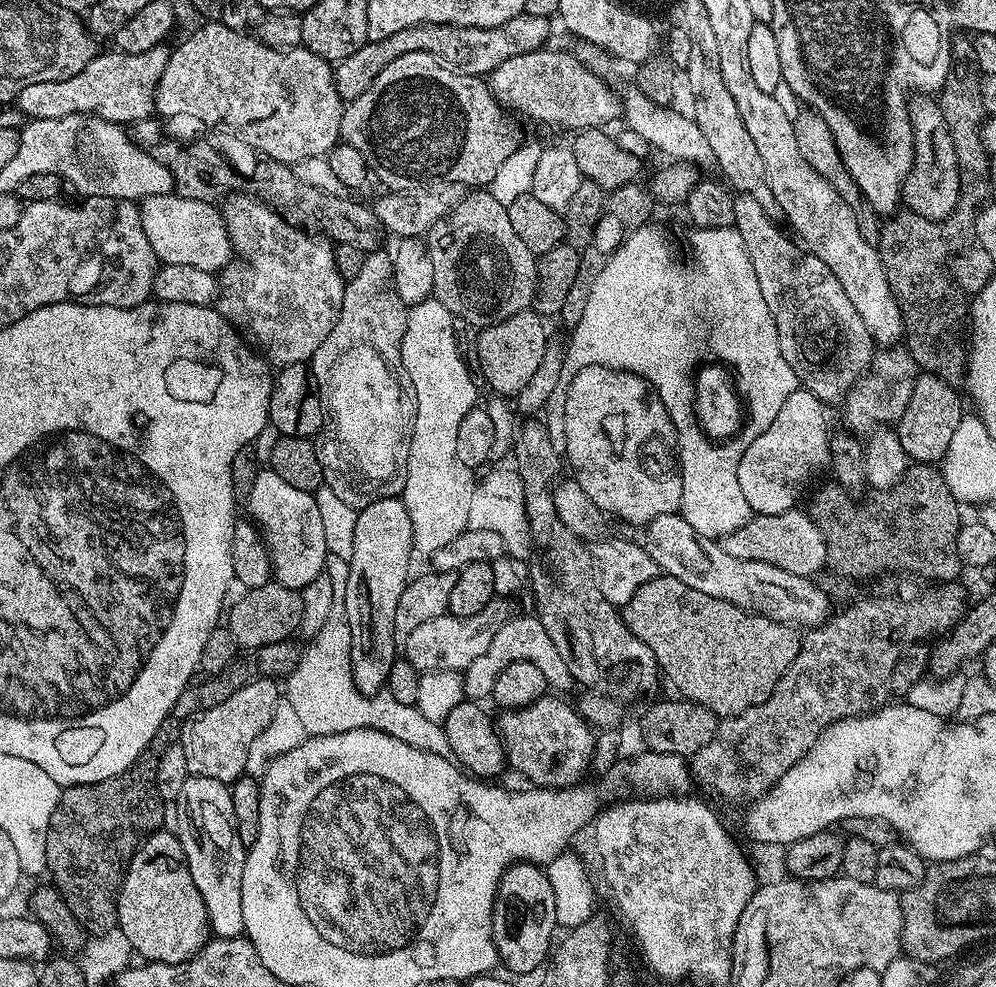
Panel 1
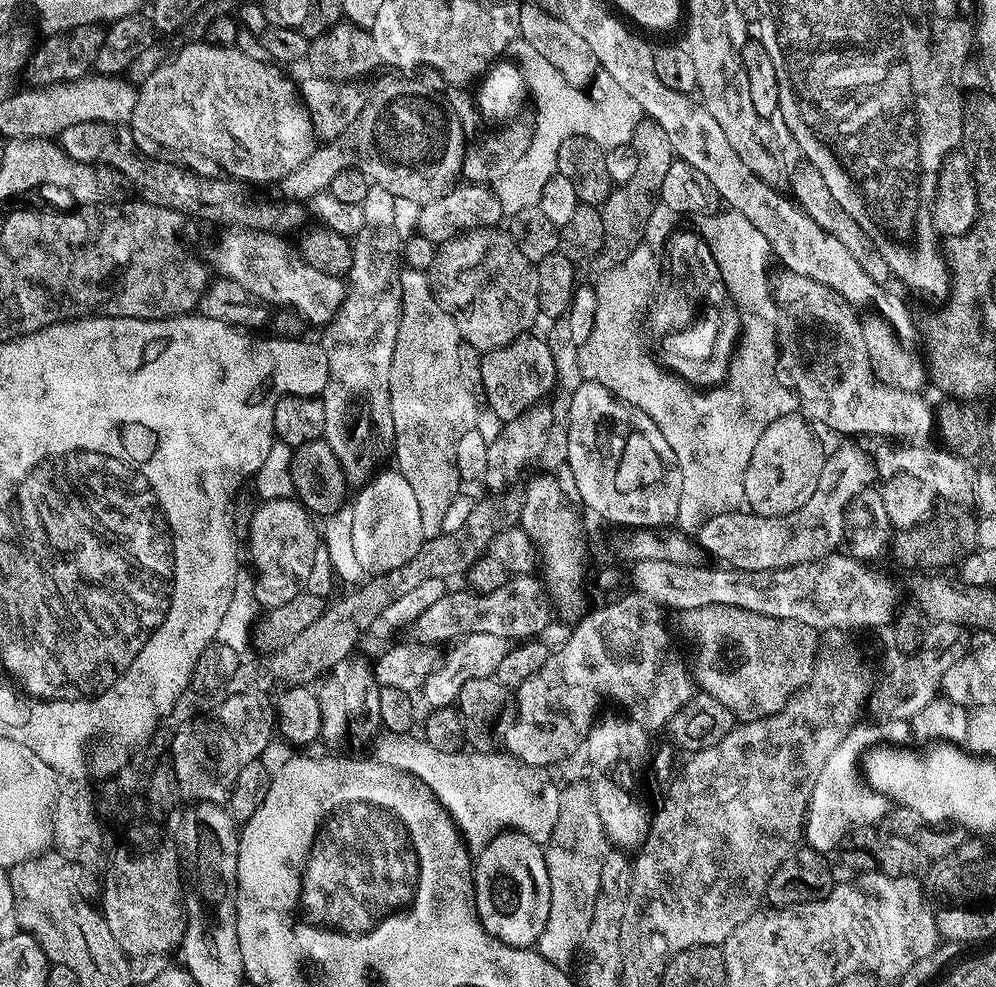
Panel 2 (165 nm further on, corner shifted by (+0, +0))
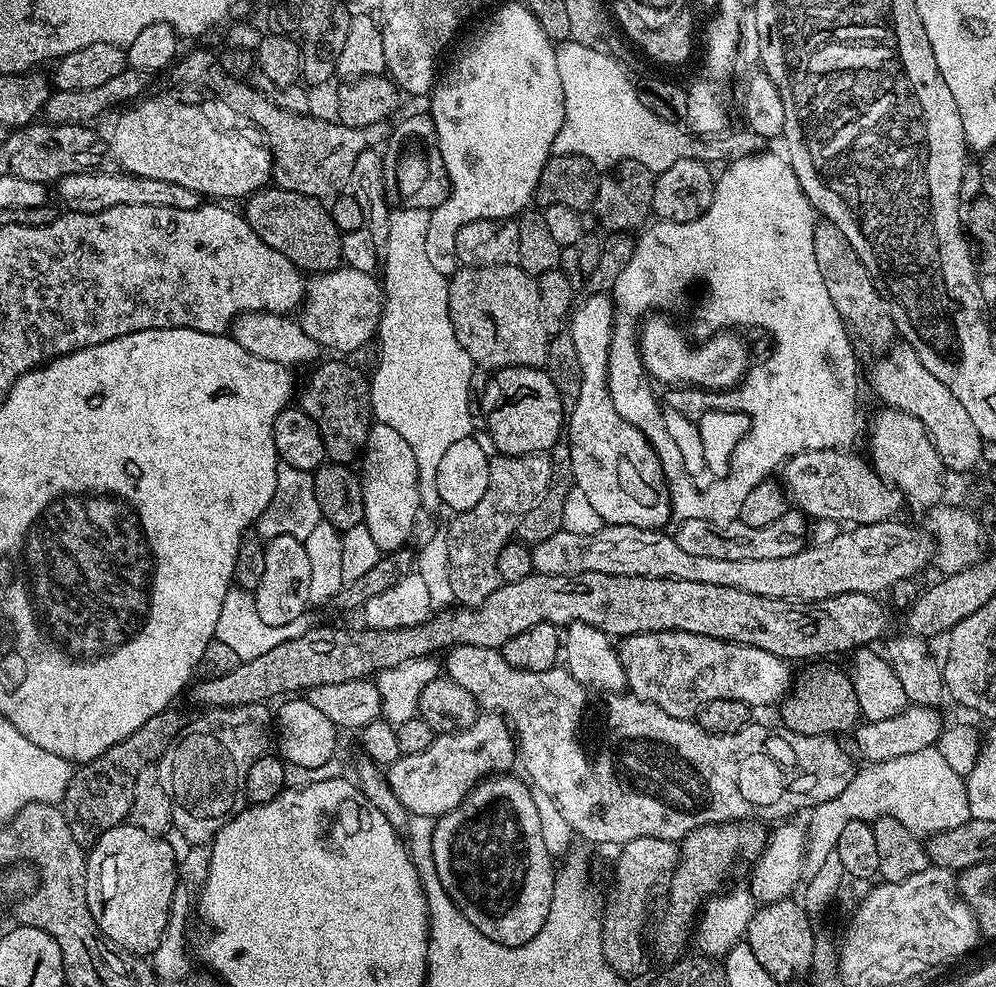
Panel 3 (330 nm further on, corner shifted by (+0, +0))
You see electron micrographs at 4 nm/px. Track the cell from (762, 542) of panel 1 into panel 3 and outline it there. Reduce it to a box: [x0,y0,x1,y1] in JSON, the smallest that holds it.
[674,510,809,558]

